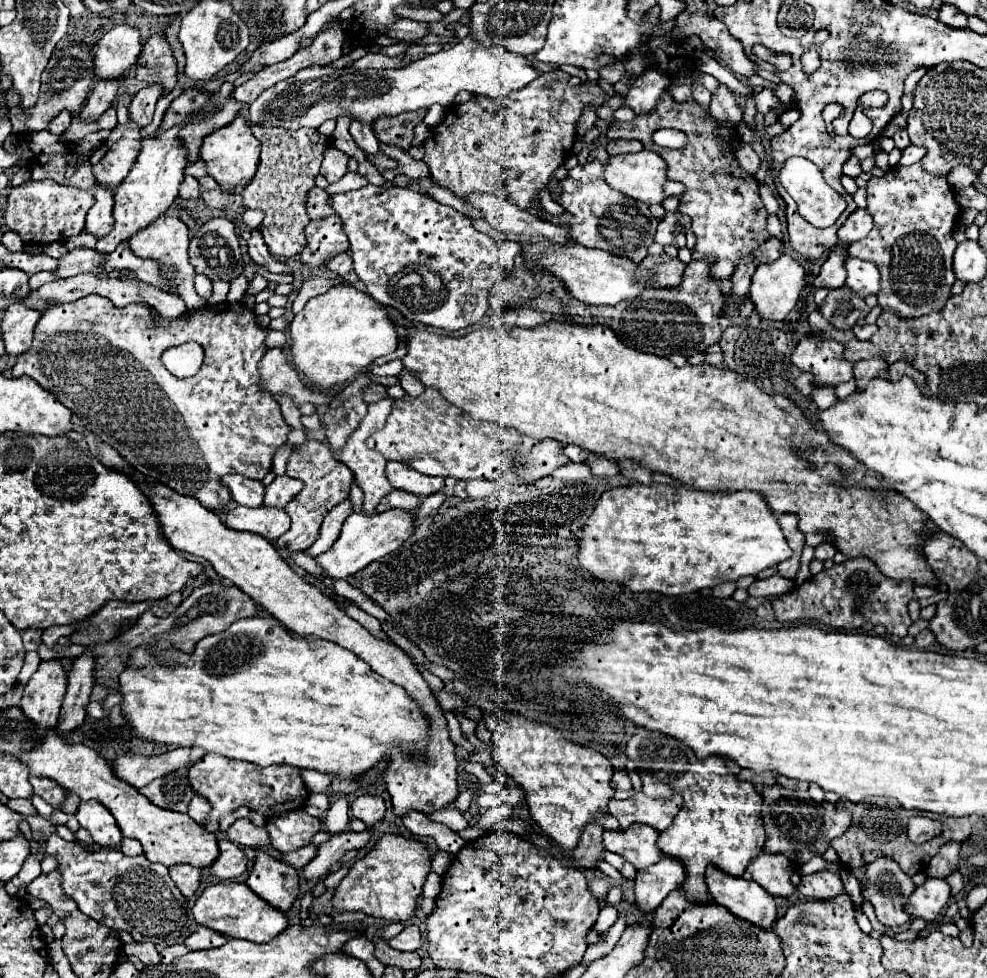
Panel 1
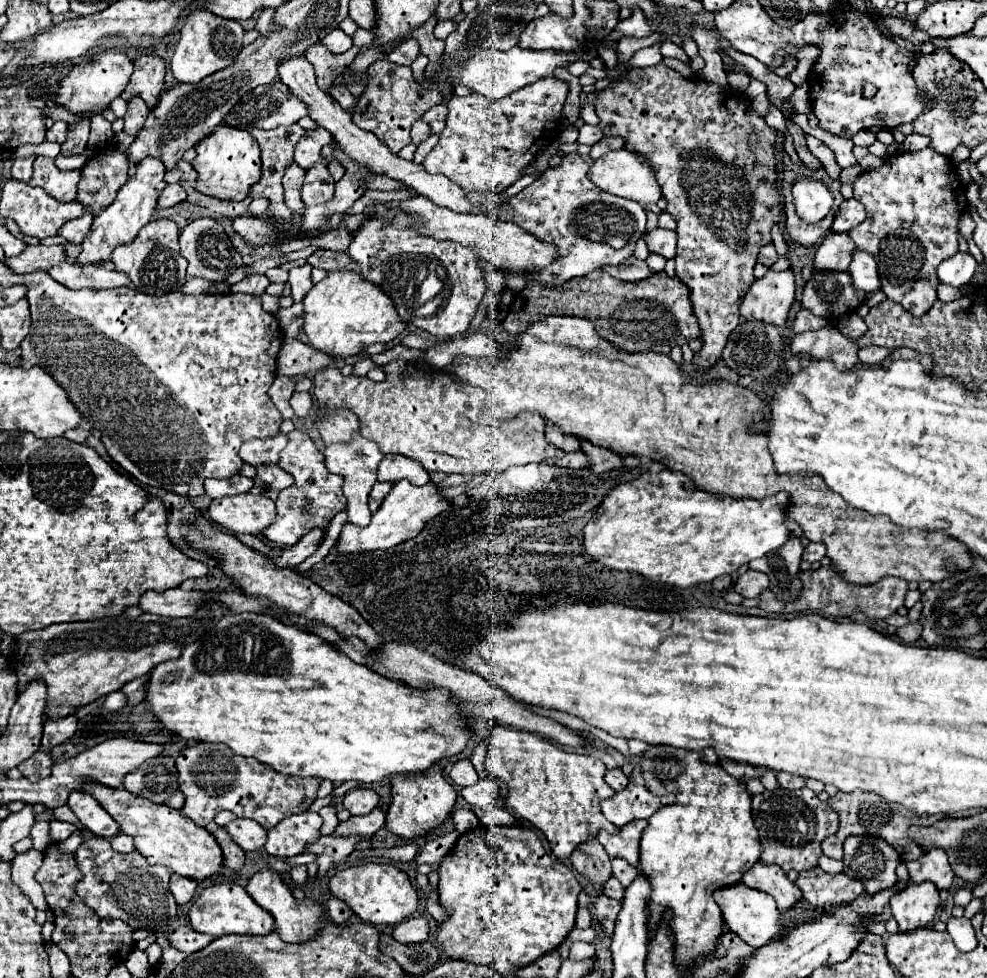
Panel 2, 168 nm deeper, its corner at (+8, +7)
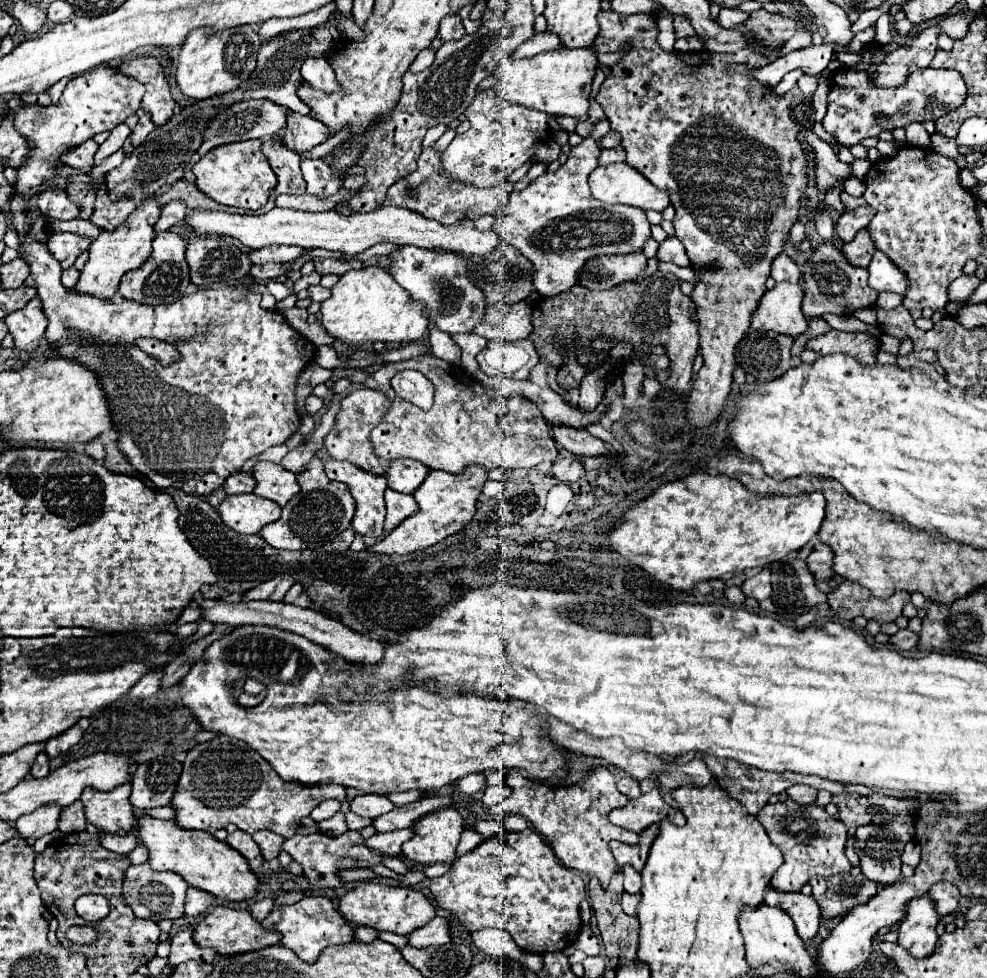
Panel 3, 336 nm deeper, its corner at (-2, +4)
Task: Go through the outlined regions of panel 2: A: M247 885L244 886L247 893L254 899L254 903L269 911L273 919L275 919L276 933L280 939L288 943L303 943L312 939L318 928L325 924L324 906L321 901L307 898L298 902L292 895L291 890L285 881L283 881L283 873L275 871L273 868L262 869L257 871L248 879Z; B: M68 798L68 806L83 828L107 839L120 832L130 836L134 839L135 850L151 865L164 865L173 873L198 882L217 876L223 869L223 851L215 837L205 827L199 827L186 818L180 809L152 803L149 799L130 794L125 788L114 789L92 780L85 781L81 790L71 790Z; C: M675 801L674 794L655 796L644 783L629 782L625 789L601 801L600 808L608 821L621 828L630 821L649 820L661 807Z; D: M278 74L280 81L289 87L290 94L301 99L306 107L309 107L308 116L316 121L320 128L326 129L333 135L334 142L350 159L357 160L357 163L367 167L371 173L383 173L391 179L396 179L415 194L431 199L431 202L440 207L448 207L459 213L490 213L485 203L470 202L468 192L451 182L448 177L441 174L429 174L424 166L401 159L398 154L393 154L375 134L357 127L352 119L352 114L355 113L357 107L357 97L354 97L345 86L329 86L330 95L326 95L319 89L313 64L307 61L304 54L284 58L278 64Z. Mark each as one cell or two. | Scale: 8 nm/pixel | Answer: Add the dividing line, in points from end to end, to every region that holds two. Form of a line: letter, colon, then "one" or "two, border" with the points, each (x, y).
A: one
B: two, border (80, 790), (87, 792), (96, 800), (118, 824), (120, 831)
C: one
D: two, border (329, 96), (340, 105), (351, 114)

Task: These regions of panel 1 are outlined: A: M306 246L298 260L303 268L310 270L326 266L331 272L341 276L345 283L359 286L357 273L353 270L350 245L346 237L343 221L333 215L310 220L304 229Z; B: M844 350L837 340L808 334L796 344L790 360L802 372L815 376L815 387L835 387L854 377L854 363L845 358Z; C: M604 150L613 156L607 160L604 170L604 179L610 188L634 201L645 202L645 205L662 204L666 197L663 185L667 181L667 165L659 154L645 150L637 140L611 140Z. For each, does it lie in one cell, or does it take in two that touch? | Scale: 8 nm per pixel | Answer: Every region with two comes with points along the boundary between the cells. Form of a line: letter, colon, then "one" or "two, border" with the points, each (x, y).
A: two, border (348, 252), (342, 251), (331, 256), (325, 262), (325, 265)
B: one
C: two, border (644, 149), (628, 153), (613, 156)

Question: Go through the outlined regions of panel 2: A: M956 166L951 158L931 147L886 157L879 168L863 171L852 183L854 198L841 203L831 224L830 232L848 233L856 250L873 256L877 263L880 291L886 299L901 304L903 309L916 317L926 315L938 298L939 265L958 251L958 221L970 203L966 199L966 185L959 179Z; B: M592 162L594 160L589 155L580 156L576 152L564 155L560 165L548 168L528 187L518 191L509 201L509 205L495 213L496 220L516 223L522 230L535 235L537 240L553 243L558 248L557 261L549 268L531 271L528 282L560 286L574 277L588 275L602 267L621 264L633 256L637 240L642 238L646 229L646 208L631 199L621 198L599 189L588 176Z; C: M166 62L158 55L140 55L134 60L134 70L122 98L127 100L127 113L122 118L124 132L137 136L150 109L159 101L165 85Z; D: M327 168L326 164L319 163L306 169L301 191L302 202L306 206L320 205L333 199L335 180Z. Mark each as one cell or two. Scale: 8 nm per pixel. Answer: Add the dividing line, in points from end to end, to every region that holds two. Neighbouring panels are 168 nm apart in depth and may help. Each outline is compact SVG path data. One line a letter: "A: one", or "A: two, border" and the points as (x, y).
A: two, border (854, 198), (863, 206), (865, 217), (847, 232)
B: one
C: two, border (127, 100), (132, 95), (137, 95), (150, 108)
D: one

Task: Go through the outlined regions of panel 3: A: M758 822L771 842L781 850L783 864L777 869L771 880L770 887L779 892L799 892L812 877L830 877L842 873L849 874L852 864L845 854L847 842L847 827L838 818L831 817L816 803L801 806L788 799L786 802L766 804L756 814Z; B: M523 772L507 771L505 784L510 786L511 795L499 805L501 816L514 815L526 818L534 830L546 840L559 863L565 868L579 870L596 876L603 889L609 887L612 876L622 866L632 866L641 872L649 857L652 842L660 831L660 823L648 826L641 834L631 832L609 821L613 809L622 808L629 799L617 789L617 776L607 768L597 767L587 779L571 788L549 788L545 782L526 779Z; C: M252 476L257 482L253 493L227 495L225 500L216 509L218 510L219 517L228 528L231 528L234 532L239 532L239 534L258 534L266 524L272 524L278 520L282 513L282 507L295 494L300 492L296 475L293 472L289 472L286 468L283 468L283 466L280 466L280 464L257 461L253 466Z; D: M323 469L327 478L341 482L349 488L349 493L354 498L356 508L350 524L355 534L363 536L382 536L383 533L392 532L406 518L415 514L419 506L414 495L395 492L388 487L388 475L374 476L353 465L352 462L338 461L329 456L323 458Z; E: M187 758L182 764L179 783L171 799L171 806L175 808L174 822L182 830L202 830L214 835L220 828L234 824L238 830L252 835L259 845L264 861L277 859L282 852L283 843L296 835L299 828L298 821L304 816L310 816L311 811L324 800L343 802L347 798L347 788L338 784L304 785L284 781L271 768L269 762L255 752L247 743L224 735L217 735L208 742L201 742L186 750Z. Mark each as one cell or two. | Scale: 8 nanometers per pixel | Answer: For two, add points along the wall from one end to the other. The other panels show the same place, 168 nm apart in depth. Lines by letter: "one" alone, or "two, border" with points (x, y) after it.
A: one
B: two, border (639, 834), (638, 841), (633, 844), (615, 840), (609, 843), (610, 852), (620, 866)
C: two, border (253, 493), (268, 499), (282, 506)
D: two, border (387, 486), (383, 492), (383, 500), (385, 502), (384, 532)
E: two, border (251, 834), (261, 829), (267, 829), (282, 834), (286, 838)

